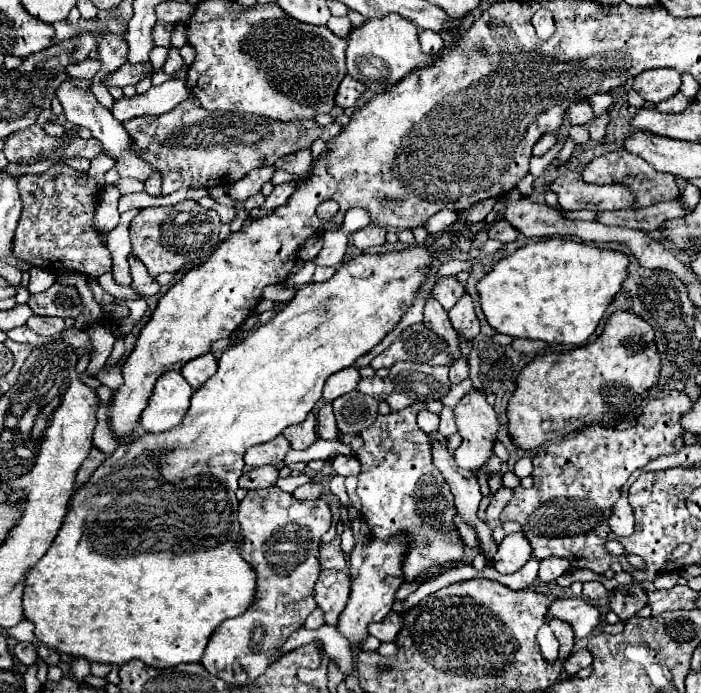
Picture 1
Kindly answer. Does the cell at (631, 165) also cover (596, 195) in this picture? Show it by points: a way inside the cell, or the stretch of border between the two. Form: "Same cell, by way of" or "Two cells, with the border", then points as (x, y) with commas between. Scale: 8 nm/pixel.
Two cells, with the border (581, 173), (582, 178), (586, 182), (588, 182), (588, 184), (621, 184), (625, 187), (628, 187), (632, 191), (633, 197), (635, 198), (634, 206)

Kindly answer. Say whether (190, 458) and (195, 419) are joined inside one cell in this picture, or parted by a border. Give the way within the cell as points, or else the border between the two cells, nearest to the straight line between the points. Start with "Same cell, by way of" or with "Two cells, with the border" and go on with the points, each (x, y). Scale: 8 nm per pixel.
Same cell, by way of (188, 444)

